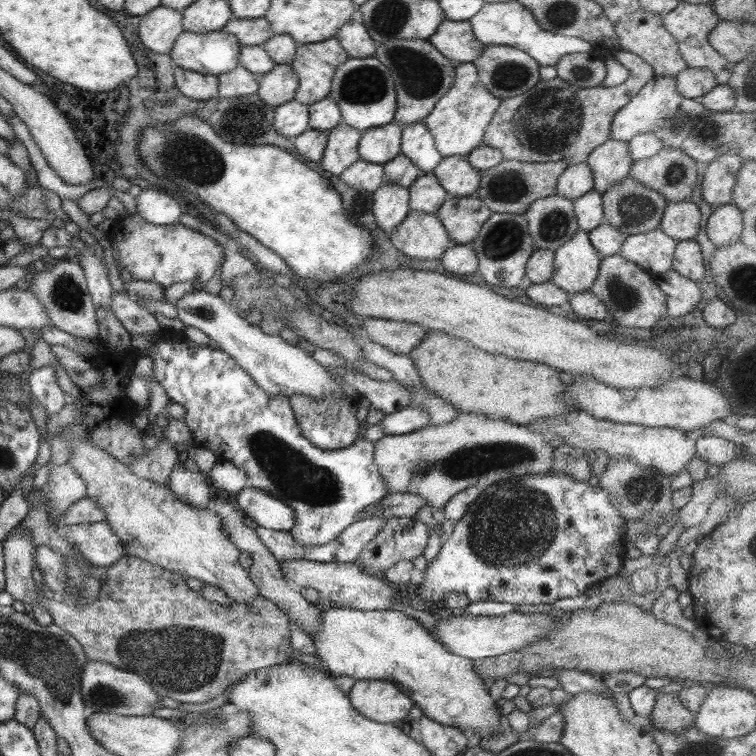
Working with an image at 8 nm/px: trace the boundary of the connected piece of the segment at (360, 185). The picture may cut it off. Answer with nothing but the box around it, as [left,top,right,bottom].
[338,159,385,192]

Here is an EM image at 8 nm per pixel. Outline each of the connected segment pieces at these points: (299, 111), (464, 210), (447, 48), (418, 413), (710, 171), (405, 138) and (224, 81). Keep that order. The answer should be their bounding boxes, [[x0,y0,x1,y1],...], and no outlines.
[[274,98,308,136],[436,195,492,245],[427,19,485,65],[378,407,428,436],[700,153,743,207],[400,121,442,174],[216,65,258,98]]

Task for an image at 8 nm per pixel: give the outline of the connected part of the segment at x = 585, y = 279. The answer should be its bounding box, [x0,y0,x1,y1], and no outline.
[549,229,601,294]

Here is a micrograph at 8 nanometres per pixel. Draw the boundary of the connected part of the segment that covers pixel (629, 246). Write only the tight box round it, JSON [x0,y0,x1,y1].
[619,228,677,274]

